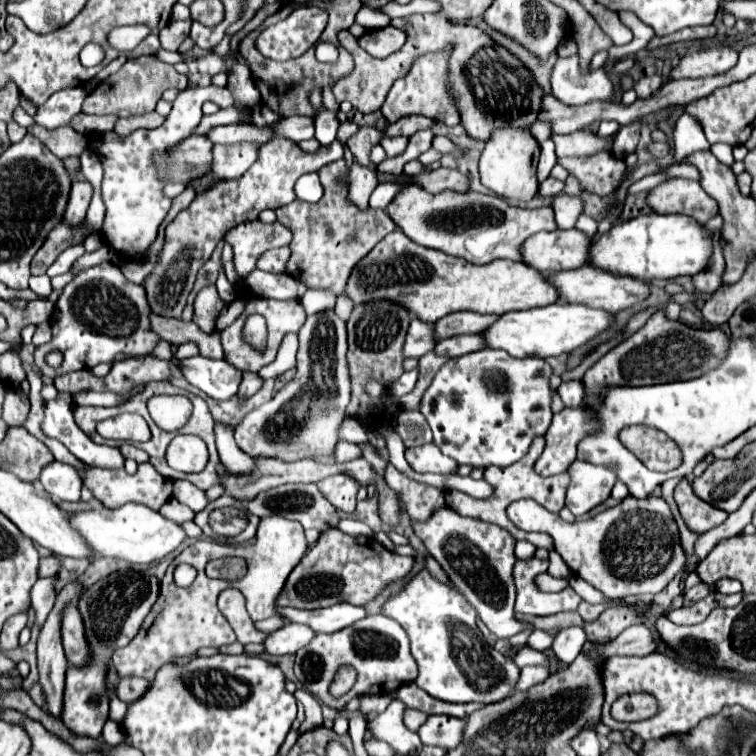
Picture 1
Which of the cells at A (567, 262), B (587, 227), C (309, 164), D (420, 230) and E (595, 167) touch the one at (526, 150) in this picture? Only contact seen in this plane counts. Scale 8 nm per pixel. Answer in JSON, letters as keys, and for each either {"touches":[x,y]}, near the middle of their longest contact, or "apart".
{"A":"apart","B":"apart","C":"apart","D":{"touches":[506,199]},"E":"apart"}

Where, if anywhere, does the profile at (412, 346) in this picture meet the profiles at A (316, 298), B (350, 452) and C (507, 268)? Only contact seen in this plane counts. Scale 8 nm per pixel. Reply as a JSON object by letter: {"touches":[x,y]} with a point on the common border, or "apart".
{"A":"apart","B":"apart","C":{"touches":[422,320]}}

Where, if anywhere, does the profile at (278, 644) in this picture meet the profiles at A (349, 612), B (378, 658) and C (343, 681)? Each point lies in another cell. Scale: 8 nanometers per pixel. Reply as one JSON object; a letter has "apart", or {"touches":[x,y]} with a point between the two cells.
{"A":{"touches":[303,624]},"B":{"touches":[307,645]},"C":"apart"}

